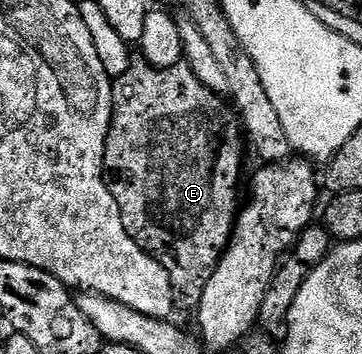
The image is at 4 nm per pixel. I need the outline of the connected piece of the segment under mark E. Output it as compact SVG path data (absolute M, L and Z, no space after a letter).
M136 58L126 74L115 77L112 127L108 129L104 147L104 175L114 202L118 202L126 234L167 268L177 309L200 307L206 282L210 282L228 248L238 215L236 191L240 188L244 148L246 152L242 124L229 101L221 93L207 88L187 63L155 68L147 60Z

